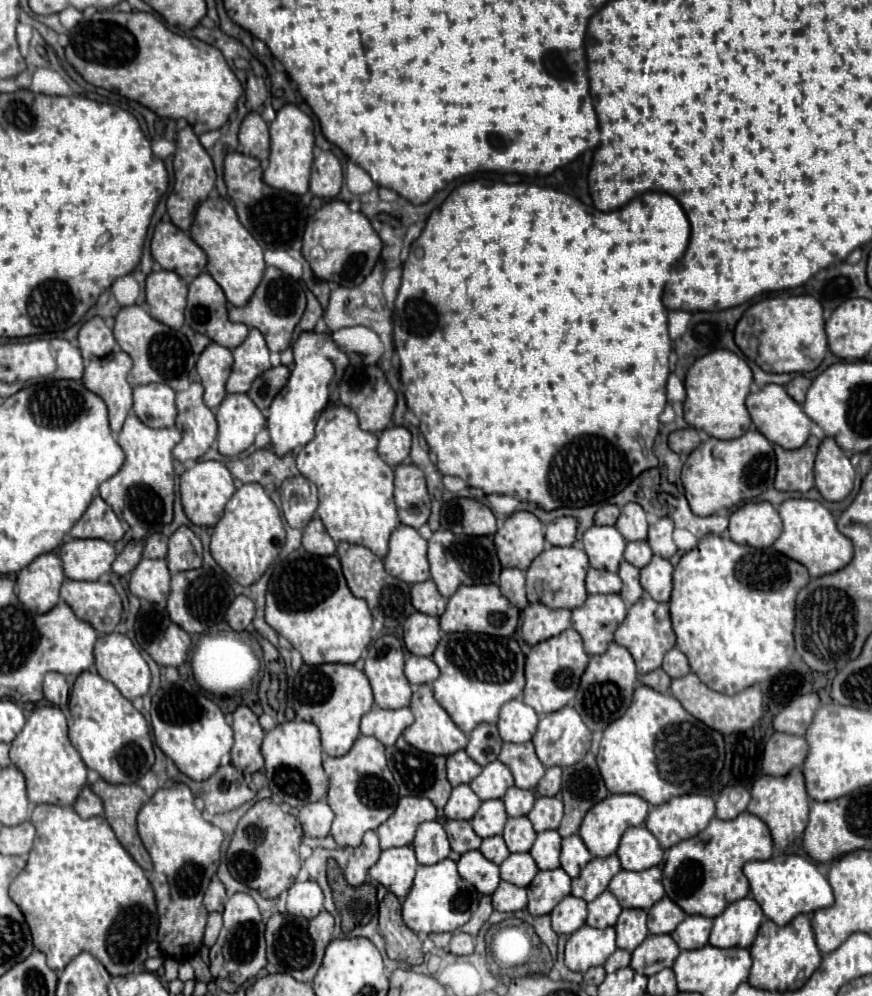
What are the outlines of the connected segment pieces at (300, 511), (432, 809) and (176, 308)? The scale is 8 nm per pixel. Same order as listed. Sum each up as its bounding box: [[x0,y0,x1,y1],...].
[[280,476,318,528],[376,796,436,848],[146,270,188,328]]

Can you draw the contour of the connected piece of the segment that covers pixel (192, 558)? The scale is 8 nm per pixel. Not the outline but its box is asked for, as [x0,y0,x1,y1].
[166,526,202,574]

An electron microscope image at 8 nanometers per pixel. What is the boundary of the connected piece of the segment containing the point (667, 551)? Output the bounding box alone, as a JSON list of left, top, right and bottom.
[648,518,678,558]

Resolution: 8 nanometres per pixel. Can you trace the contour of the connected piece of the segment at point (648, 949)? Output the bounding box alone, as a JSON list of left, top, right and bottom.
[630,934,680,976]

